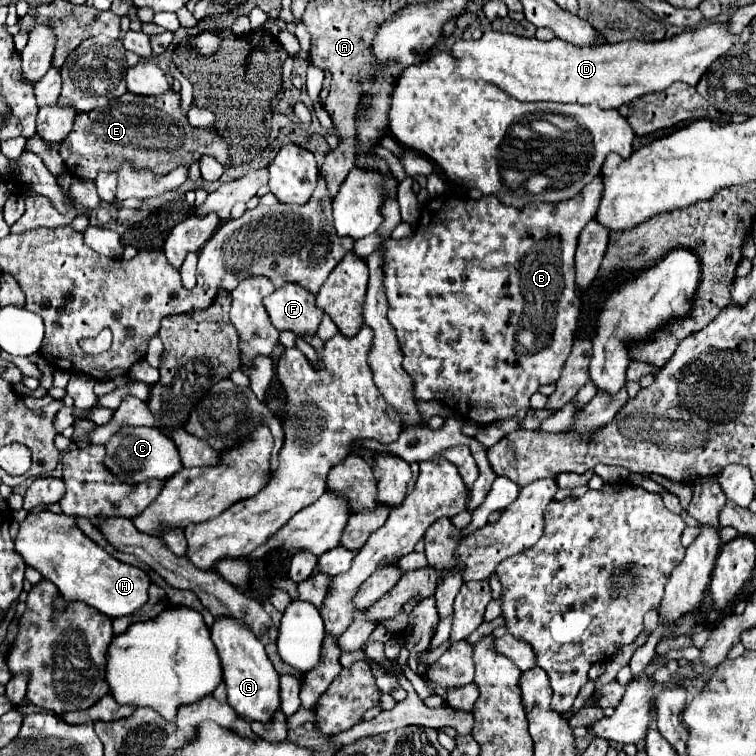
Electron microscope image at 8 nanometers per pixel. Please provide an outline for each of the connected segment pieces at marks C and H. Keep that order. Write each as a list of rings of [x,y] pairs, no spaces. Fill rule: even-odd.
[[[126,426],[122,430],[116,432],[116,436],[112,436],[106,442],[106,466],[114,472],[114,474],[124,474],[120,478],[132,478],[132,482],[144,482],[148,478],[170,478],[174,472],[178,472],[182,468],[180,462],[180,454],[176,444],[166,438],[158,428],[146,428],[146,426]]]
[[[50,510],[28,514],[28,518],[20,524],[20,532],[14,544],[24,562],[36,568],[42,578],[52,580],[66,600],[82,600],[112,618],[128,616],[148,600],[148,574],[110,556],[76,526],[72,516],[54,514]]]

